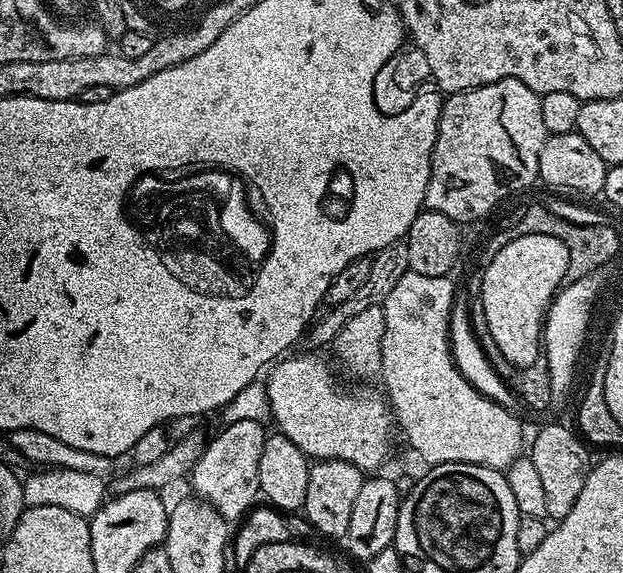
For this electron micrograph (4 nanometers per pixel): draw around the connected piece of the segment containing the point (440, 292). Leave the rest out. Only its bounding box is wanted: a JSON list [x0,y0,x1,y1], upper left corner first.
[381,272,522,470]

